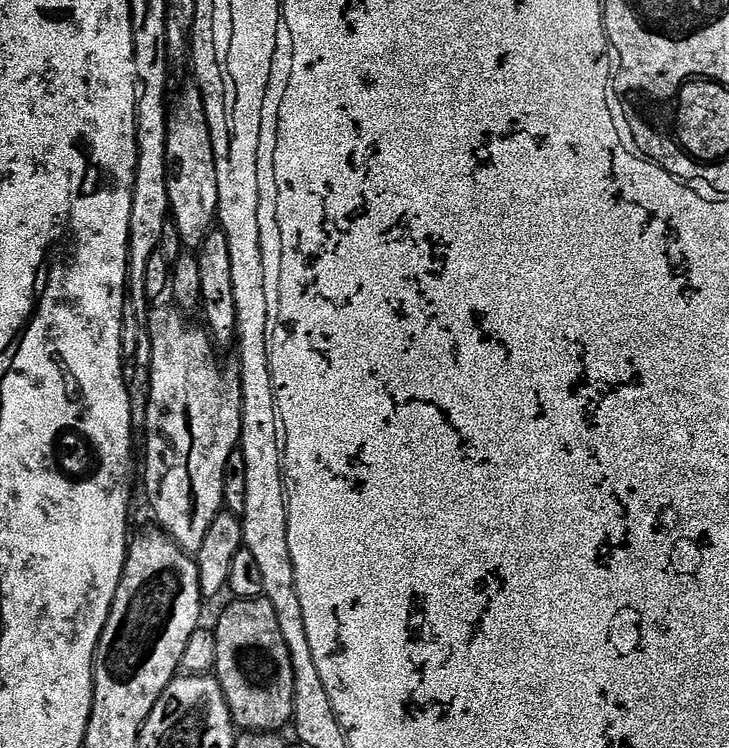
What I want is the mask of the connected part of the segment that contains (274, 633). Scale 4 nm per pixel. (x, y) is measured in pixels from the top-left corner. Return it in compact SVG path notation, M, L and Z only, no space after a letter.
M263 595L252 599L233 599L232 605L214 624L216 634L216 667L214 675L220 681L228 709L232 715L232 723L237 729L249 732L280 732L293 723L294 698L294 666L290 662L290 650L286 646L286 638L282 638L282 626L278 626L278 614L274 614L274 606L265 600Z

